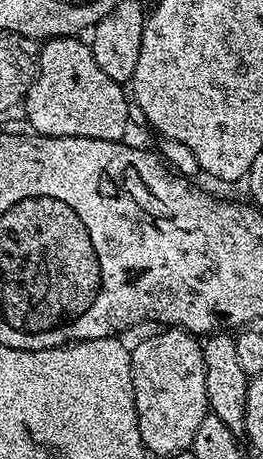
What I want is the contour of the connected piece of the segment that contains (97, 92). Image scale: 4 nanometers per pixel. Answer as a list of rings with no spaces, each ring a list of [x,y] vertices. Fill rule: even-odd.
[[[62,35],[46,40],[38,48],[38,72],[25,104],[26,122],[31,122],[30,130],[37,135],[122,140],[132,111],[128,92],[124,84],[113,81],[97,66],[90,42],[81,40],[74,35]]]

